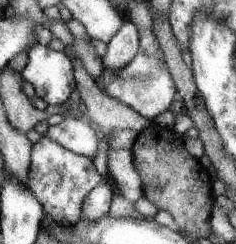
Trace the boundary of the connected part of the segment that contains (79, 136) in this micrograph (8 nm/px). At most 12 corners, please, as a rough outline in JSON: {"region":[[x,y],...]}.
{"region":[[67,117],[45,136],[94,160],[99,140],[86,118]]}

